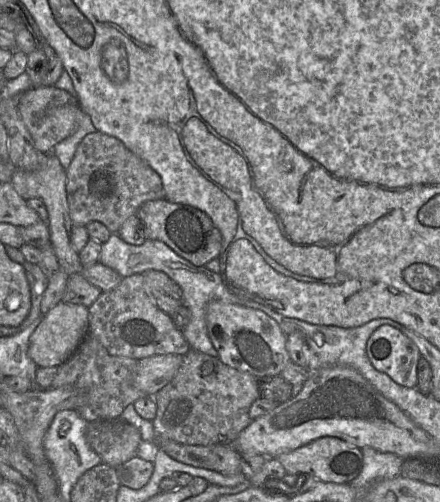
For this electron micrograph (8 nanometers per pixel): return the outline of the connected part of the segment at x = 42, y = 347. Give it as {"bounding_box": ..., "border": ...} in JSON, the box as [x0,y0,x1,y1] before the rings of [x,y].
{"bounding_box":[28,302,89,367],"border":[[[60,302],[44,315],[29,339],[28,355],[37,367],[58,367],[79,347],[89,333],[89,311],[86,306]]]}

